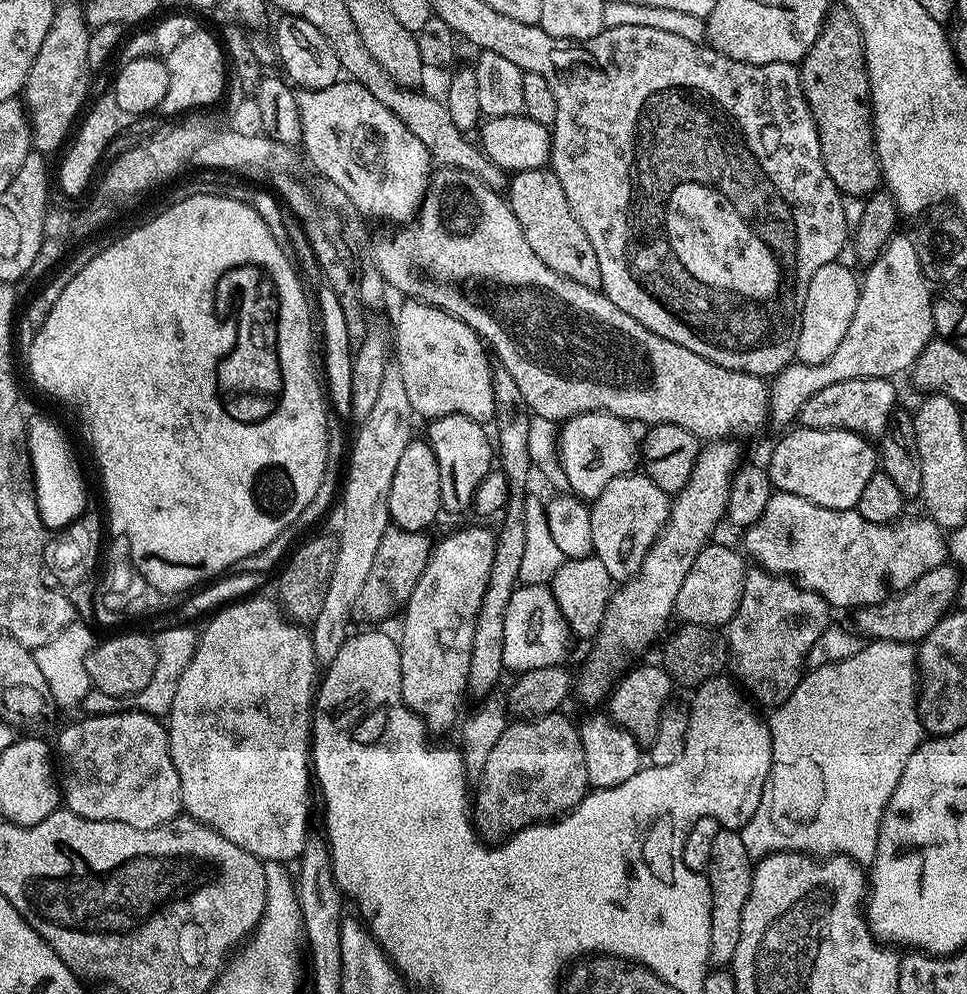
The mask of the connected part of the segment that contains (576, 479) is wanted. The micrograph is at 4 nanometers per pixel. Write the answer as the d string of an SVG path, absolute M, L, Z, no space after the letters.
M583 412L580 416L571 416L559 425L558 455L562 470L568 479L568 488L581 500L591 502L598 494L602 494L602 490L606 490L610 482L614 482L614 478L627 476L635 469L632 468L635 464L637 467L638 441L634 438L634 434L630 434L628 421L620 420L609 412Z

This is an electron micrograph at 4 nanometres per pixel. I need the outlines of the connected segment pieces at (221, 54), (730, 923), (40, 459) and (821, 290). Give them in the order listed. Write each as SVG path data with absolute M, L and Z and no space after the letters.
M197 30L185 38L174 50L170 50L166 57L168 73L170 74L170 86L166 86L166 98L162 98L158 112L164 118L176 118L181 114L191 113L193 110L204 110L207 104L212 104L216 99L223 97L226 92L226 73L224 74L224 60L226 64L226 52L221 41L216 40L210 33L204 30Z
M724 828L713 834L712 849L708 852L708 868L706 867L712 895L708 959L713 965L731 965L734 950L738 950L738 938L742 938L742 910L746 906L746 898L750 898L753 867L754 858L746 850L746 842L742 842L739 831L731 832Z
M30 416L27 419L25 441L39 516L45 529L61 530L88 508L86 488L72 446L63 428L46 416Z
M833 262L821 266L814 278L810 278L810 287L806 290L806 302L802 306L802 330L798 334L796 360L801 364L826 362L838 345L854 319L854 310L858 306L860 280L844 262Z

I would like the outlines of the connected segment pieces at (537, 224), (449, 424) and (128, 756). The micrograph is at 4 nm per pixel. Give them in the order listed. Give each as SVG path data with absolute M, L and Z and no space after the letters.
M551 167L515 173L508 181L506 202L511 206L514 218L518 218L518 226L522 226L526 242L530 242L530 250L534 250L554 274L562 274L587 288L602 289L598 254L594 254L594 246L590 246L590 238L586 238L586 230L582 230L578 218L574 218L562 182L558 182Z
M438 416L431 421L432 424L426 433L429 446L434 450L434 458L438 458L438 474L440 475L440 503L443 511L447 512L468 512L472 506L472 499L488 472L493 471L492 452L494 456L494 444L484 433L485 425L479 420L471 420L465 416Z
M137 710L127 711L108 712L105 716L88 716L85 720L76 720L69 728L61 730L56 744L54 740L54 752L58 757L62 800L67 811L82 818L126 822L126 826L150 830L181 815L180 779L178 770L174 770L174 758L170 758L167 727L157 717Z

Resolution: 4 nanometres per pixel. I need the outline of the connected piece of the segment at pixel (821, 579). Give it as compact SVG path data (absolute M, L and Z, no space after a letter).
M776 490L770 502L766 502L762 518L758 518L758 522L754 522L743 533L743 551L749 557L752 555L756 559L753 561L765 572L795 580L801 588L819 594L833 609L855 610L865 608L868 604L877 604L890 595L906 590L918 578L922 578L922 574L930 574L930 570L946 563L948 545L945 529L939 528L931 518L908 519L901 518L890 524L875 524L866 522L866 518L862 518L855 510L830 510L826 506L806 502L806 498L798 498L798 494Z

